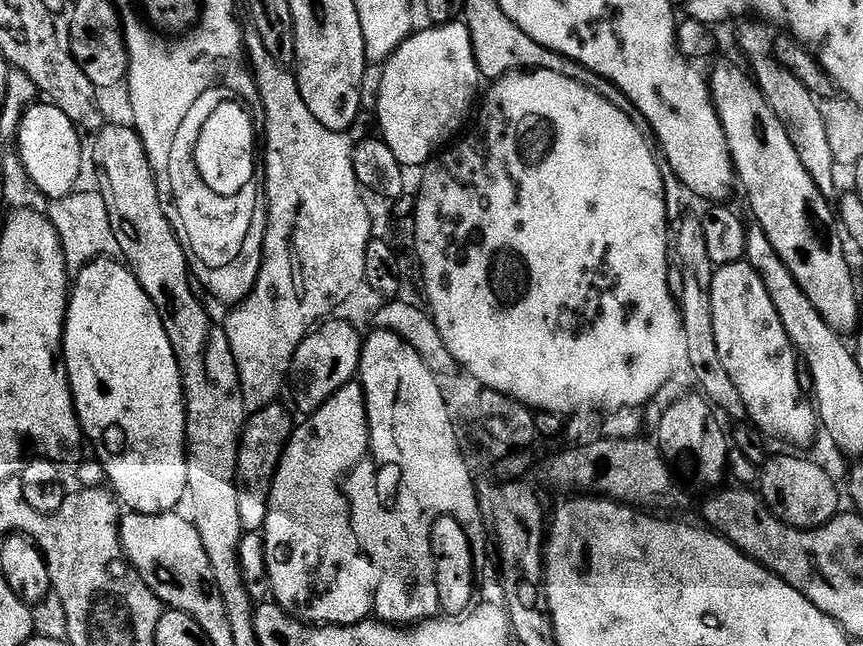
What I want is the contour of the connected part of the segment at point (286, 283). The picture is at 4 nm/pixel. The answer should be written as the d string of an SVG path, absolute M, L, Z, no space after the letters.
M266 228L263 260L256 284L240 304L231 309L228 321L222 324L236 370L240 375L240 390L244 393L244 407L249 413L277 403L280 387L285 387L292 370L296 347L321 323L316 312L308 312L308 304L300 304L296 296L296 268L284 256L284 232Z

